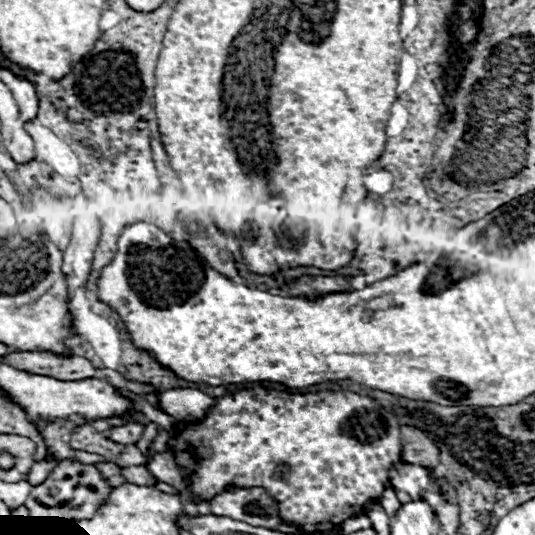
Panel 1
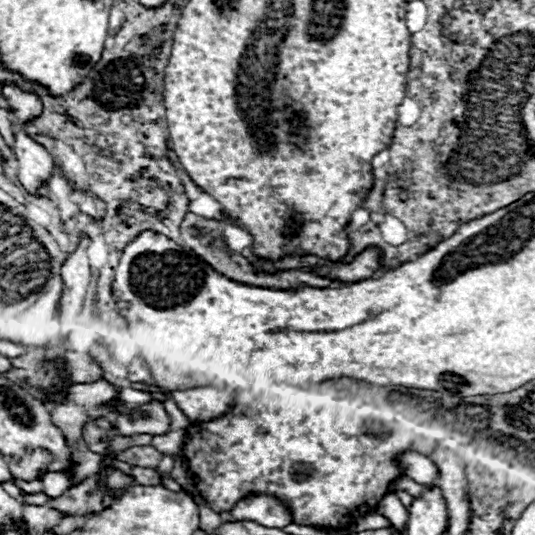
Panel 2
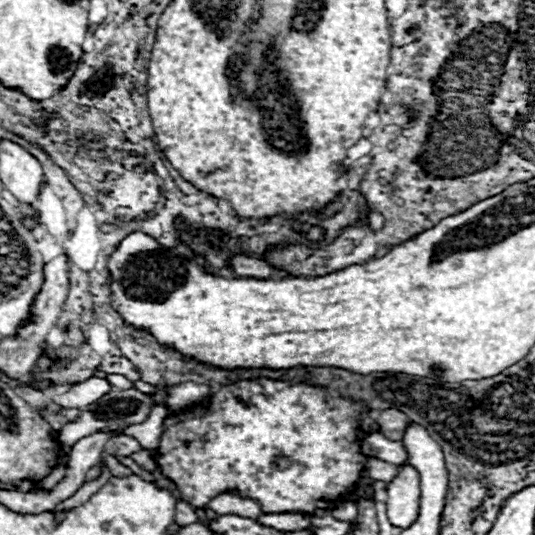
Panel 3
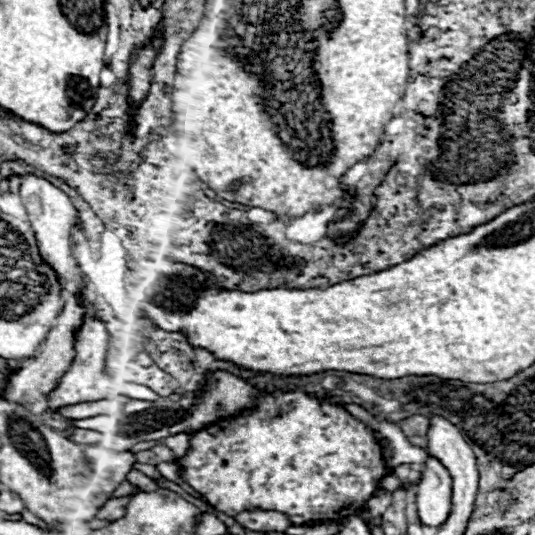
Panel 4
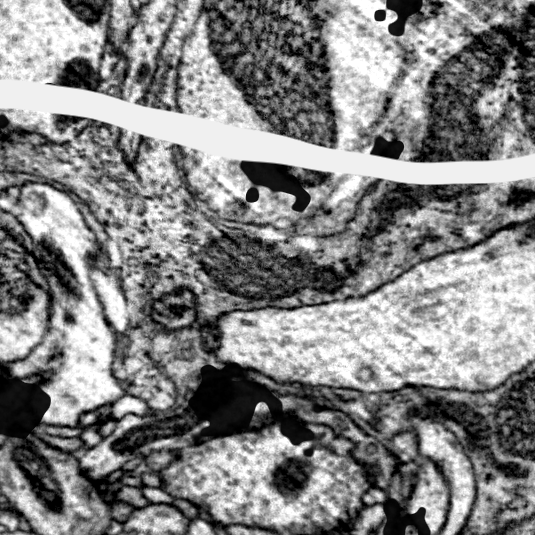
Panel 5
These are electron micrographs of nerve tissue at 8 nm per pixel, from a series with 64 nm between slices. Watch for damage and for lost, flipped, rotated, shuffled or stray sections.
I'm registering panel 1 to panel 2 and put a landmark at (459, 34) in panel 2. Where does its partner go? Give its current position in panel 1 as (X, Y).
(450, 39)

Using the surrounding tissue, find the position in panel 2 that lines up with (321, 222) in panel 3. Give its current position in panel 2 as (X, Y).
(335, 231)

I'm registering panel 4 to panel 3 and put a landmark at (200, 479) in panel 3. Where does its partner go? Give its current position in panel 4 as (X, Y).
(233, 491)

